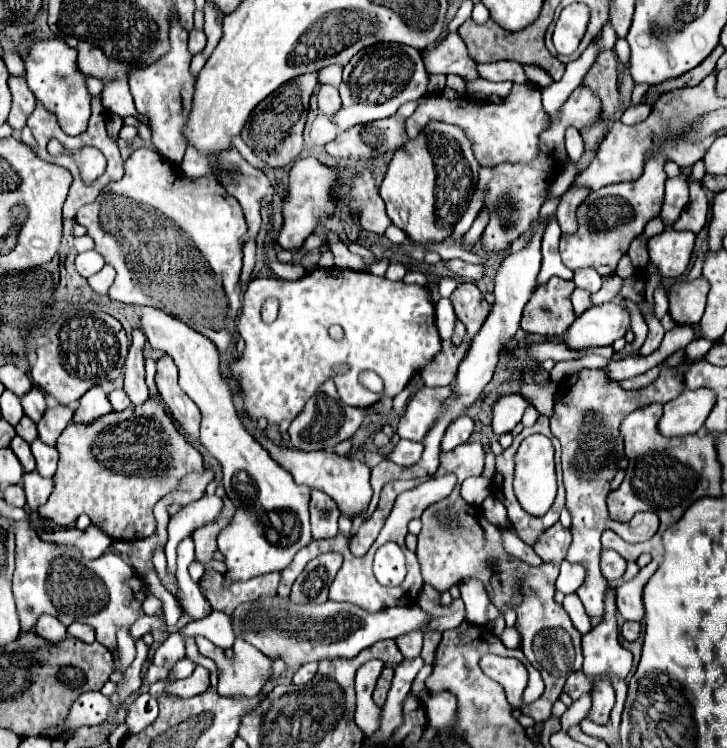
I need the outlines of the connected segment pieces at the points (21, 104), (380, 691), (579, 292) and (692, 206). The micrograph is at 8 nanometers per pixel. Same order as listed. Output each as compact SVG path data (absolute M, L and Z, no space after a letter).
M10 77L8 85L10 85L10 93L12 93L12 111L8 115L8 125L16 133L20 133L26 127L26 119L30 117L30 113L36 107L36 97L28 89L24 77Z
M386 667L386 669L382 671L382 675L380 675L380 679L378 679L378 685L376 685L376 689L374 689L374 701L376 701L378 707L382 707L384 701L386 701L386 695L388 695L390 685L392 685L392 675L394 675L394 669Z
M574 289L574 293L572 293L572 305L574 305L576 315L582 315L588 307L592 307L590 293L586 289Z
M700 160L692 166L692 173L690 173L690 203L682 211L680 219L674 223L674 229L700 233L700 229L706 225L708 199L706 199L706 189L700 181L704 175L704 163Z

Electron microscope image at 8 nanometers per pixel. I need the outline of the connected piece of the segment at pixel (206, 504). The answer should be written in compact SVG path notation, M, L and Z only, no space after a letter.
M204 493L202 499L192 501L176 517L170 519L170 525L168 525L170 539L166 543L166 557L168 557L168 567L172 573L176 573L176 545L190 531L196 531L198 527L214 521L220 515L220 509L222 509L222 499Z

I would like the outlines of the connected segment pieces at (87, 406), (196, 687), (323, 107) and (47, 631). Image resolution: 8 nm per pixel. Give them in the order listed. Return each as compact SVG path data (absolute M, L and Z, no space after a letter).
M92 387L80 397L80 405L74 411L72 421L74 423L92 423L94 419L98 419L100 415L106 415L110 411L112 411L112 405L108 401L108 395L100 387Z
M196 667L194 673L188 679L180 679L180 681L170 683L166 695L174 695L178 699L186 699L186 697L194 697L194 695L204 693L208 689L208 685L210 685L208 669Z
M320 85L320 89L318 89L318 109L324 115L332 115L334 111L340 109L340 95L338 95L336 87Z
M42 615L34 629L40 637L48 639L48 643L60 643L66 637L66 627L52 615Z

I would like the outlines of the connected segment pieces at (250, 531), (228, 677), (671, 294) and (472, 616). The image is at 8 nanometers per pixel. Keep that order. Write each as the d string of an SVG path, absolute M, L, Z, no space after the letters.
M142 307L142 331L154 349L160 349L174 359L180 371L180 387L202 411L200 443L212 457L220 461L226 495L232 497L236 507L236 515L218 537L218 551L224 555L226 565L226 585L286 569L296 551L312 541L308 513L310 489L296 485L292 475L284 471L244 429L234 409L232 393L220 375L218 349L210 339L196 333L172 315L152 307Z
M195 636L195 642L204 657L210 657L220 671L218 677L218 693L226 697L244 695L256 697L256 693L264 687L264 683L272 675L272 659L266 659L256 647L244 643L242 661L230 661L224 655L224 649L216 647L211 641Z
M698 277L691 282L677 282L668 291L669 314L678 323L700 321L706 307L706 295L708 281L704 277Z
M464 579L464 583L460 583L460 593L466 603L466 621L486 625L486 612L490 599L484 587L480 587L476 579Z

